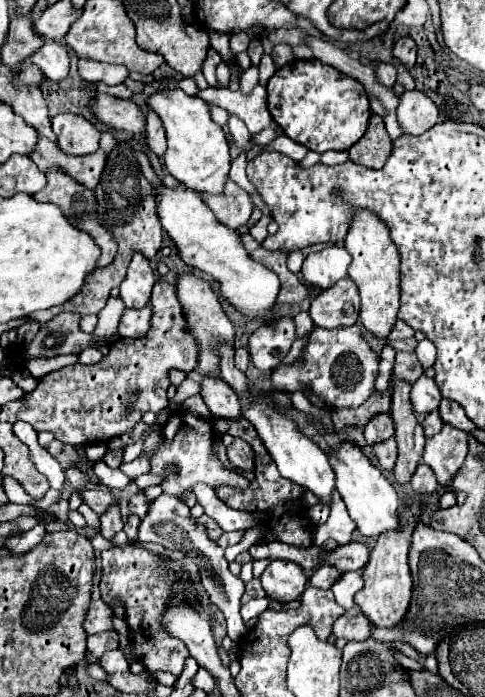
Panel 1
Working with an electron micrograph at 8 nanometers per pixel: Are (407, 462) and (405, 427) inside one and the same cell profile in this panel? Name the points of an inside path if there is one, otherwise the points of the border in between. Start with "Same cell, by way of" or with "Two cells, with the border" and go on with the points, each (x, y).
Same cell, by way of (403, 444)

